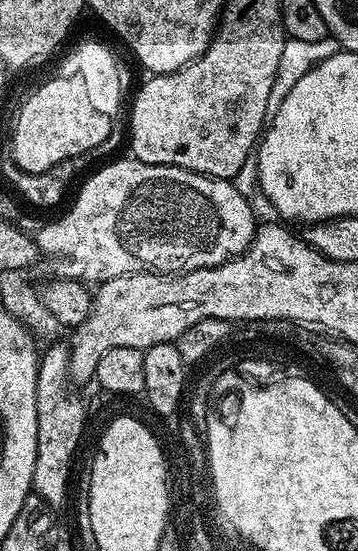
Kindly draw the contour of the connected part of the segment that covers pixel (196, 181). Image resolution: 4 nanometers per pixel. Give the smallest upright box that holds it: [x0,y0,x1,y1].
[35,156,258,284]

